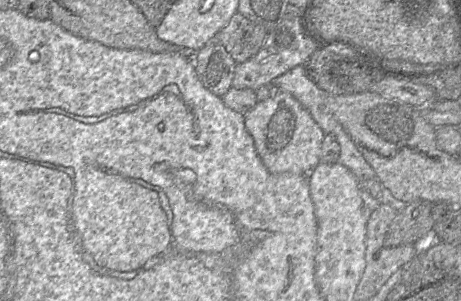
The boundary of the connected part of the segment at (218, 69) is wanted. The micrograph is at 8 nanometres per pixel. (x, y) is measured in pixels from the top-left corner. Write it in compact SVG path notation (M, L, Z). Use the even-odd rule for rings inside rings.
M209 42L193 54L193 63L202 84L213 94L221 98L231 87L236 62L222 45Z

